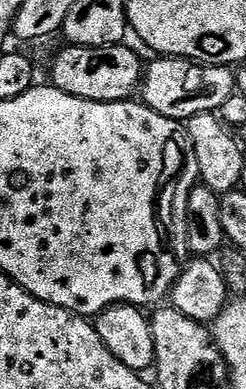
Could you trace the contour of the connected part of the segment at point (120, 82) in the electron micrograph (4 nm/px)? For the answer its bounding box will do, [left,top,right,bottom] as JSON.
[51,45,146,102]

